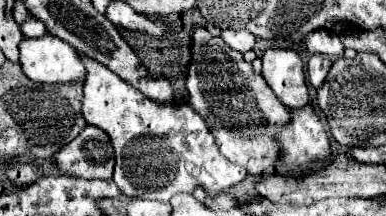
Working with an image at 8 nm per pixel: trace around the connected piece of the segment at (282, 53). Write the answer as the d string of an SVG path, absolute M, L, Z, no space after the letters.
M293 49L265 51L263 77L285 107L301 109L309 103L303 63Z

